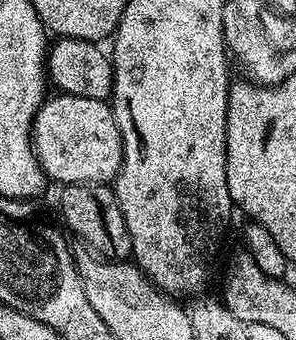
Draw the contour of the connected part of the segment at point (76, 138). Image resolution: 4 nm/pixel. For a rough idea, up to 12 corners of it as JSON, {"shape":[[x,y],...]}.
{"shape":[[56,93],[31,144],[58,184],[107,184],[123,141],[104,100]]}

